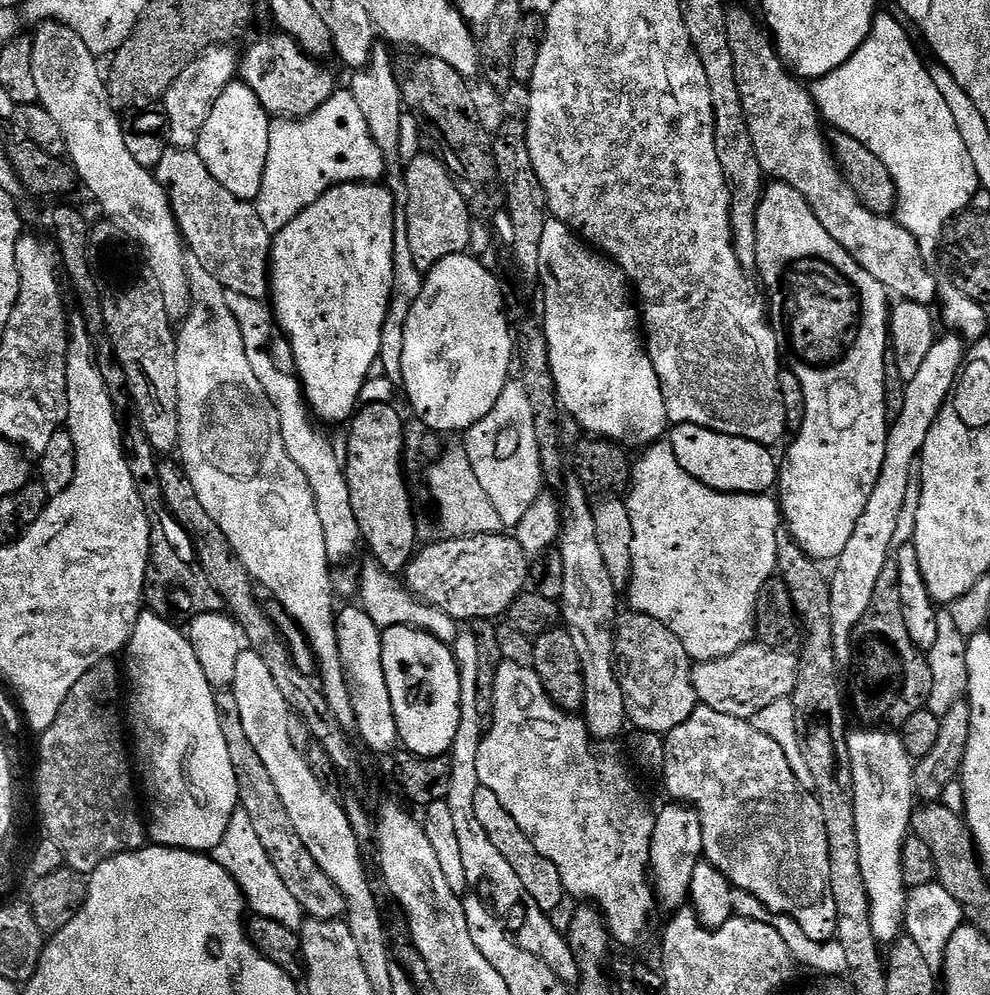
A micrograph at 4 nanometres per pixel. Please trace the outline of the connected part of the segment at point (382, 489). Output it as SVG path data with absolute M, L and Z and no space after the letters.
M395 403L391 404L365 404L351 417L350 425L352 429L348 432L348 456L343 457L342 463L344 466L344 473L346 474L346 482L350 486L350 506L354 510L354 518L358 518L358 526L360 527L360 534L363 543L368 544L368 548L372 551L371 559L379 564L385 572L393 574L400 574L407 569L409 562L412 561L413 556L418 551L418 543L416 544L416 516L412 513L412 496L408 493L408 484L404 481L404 468L400 465L400 459L404 456L404 420L400 417L400 412L396 409Z

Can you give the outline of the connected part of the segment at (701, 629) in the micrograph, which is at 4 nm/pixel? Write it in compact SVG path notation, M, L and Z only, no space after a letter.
M648 446L643 449L644 457L635 461L630 472L630 487L626 492L626 503L630 522L632 523L632 580L626 589L627 607L633 612L641 612L650 618L658 618L686 646L686 654L696 664L710 662L718 658L726 658L726 654L734 654L744 644L753 643L756 630L756 603L762 586L776 572L776 536L782 531L782 513L780 505L771 495L742 494L741 492L715 492L702 482L690 478L682 466L678 466L678 458L674 458L674 450L667 446Z

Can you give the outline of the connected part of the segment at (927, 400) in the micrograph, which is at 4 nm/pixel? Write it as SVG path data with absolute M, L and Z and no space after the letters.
M941 335L930 346L930 354L922 362L918 374L910 378L905 390L905 402L898 420L890 424L886 438L886 454L882 458L880 473L876 479L866 510L854 526L854 535L846 542L846 550L835 561L836 573L830 576L830 618L834 630L834 654L836 663L844 666L852 659L852 632L870 610L874 590L878 586L878 574L886 566L893 551L894 530L898 528L898 514L902 514L902 502L906 502L906 486L914 478L920 452L936 421L936 415L952 395L956 377L966 363L966 344L959 335Z

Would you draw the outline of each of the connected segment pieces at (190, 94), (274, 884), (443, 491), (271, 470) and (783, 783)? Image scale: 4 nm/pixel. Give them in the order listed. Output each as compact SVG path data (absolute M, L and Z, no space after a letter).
M213 46L206 49L205 52L193 55L192 60L186 66L186 70L182 70L182 74L178 74L178 78L164 93L162 111L168 118L166 135L171 147L195 149L199 145L202 126L206 126L206 118L210 118L210 110L214 106L214 102L218 102L222 90L226 90L226 86L237 79L238 52L235 52L234 49L235 47L232 46Z
M237 808L234 818L230 818L230 826L226 826L226 834L222 834L222 842L212 848L210 855L218 866L222 866L222 870L226 870L226 874L230 874L230 878L234 878L234 882L238 882L245 905L255 915L274 918L274 922L282 922L282 926L300 931L306 919L302 906L298 906L286 882L278 878L278 870L274 870L274 862L270 862L270 854L266 854L266 849L262 847L262 841L250 822L250 814L246 814L244 808Z
M445 447L429 464L432 465L428 468L428 492L436 503L436 524L440 527L439 535L443 539L481 536L500 532L504 528L498 510L494 510L494 502L490 502L490 494L486 494L486 490L482 490L482 485L478 483L474 466L470 466L470 458L464 447Z
M189 255L186 260L188 269L188 284L192 288L192 307L188 315L183 317L181 326L176 332L176 361L178 362L178 414L180 415L180 443L178 445L178 460L184 469L184 473L190 478L194 486L194 494L198 494L198 502L202 502L206 514L218 522L218 530L226 534L230 546L234 546L234 554L246 566L246 570L252 575L253 581L261 589L265 588L282 607L288 611L288 616L304 631L312 652L316 655L316 668L320 671L318 683L324 689L326 702L330 702L330 710L338 718L338 722L345 730L352 730L356 727L354 718L354 706L348 689L348 679L342 666L342 654L338 650L338 634L336 633L336 614L338 603L332 597L332 576L328 573L330 561L326 554L326 537L322 534L322 522L318 519L318 506L314 506L314 494L310 490L310 482L306 482L306 474L298 470L298 465L290 462L290 454L286 454L286 445L282 443L282 430L278 426L278 414L274 406L270 406L270 398L266 398L266 390L262 390L258 378L254 378L254 370L250 370L250 362L246 359L246 346L242 346L242 330L240 323L234 318L230 306L226 306L225 290L210 273L198 262L198 258Z
M697 706L694 714L682 722L672 732L667 733L664 742L664 788L669 792L671 799L683 802L696 809L698 818L702 822L702 846L704 847L703 859L716 867L716 869L732 883L733 888L746 890L746 894L754 894L762 906L766 906L778 916L789 916L802 926L802 931L814 942L833 939L838 926L838 910L834 906L834 898L830 894L830 850L826 838L826 822L822 819L822 806L816 800L815 795L809 789L803 788L794 778L794 770L790 770L790 762L786 762L784 753L785 745L774 742L762 730L752 725L751 720L739 720L730 714L720 714L718 710L710 710L703 706Z

